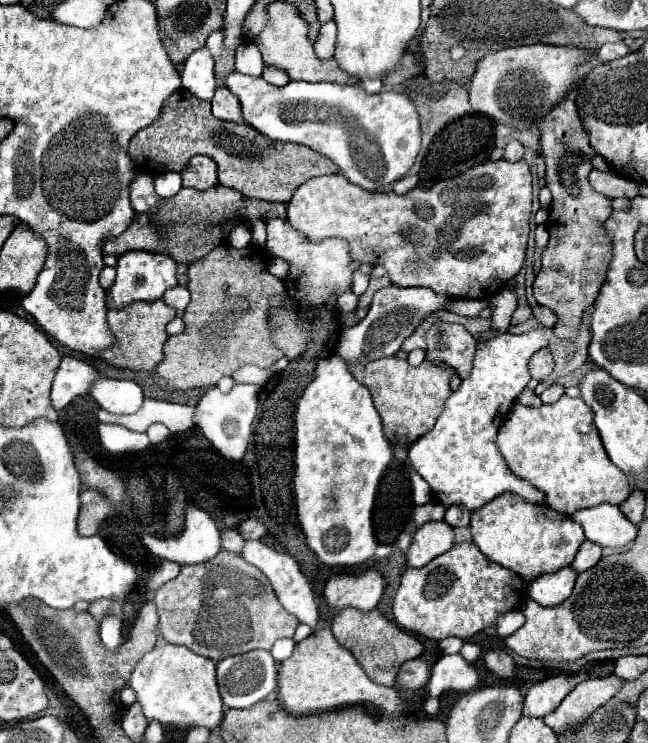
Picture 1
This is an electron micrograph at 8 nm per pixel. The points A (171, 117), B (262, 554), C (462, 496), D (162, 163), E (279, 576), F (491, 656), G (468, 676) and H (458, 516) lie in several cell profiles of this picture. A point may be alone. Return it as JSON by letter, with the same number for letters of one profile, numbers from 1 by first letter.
{"A":1,"B":2,"C":3,"D":1,"E":2,"F":4,"G":5,"H":6}

